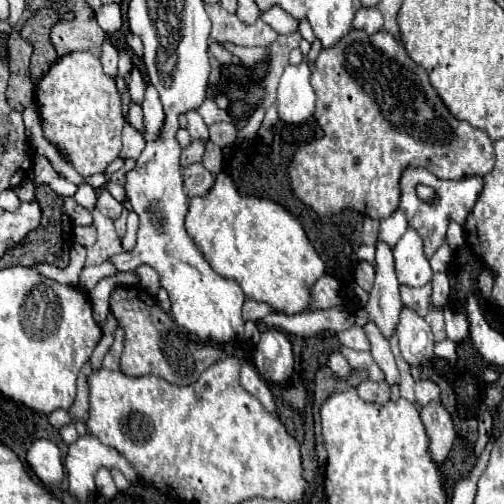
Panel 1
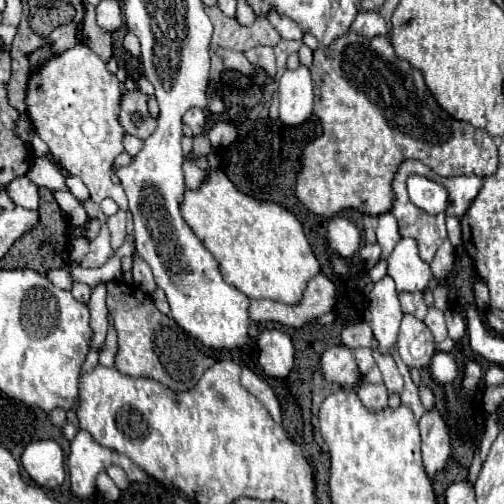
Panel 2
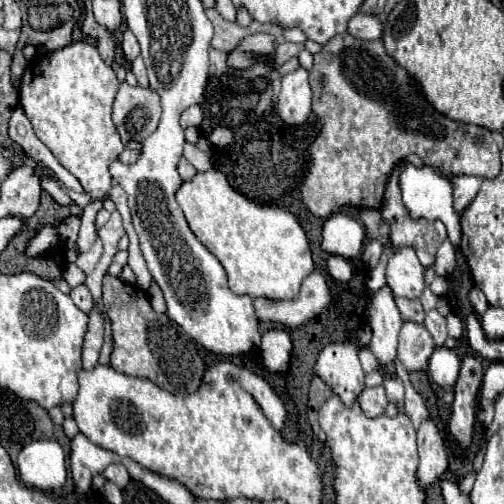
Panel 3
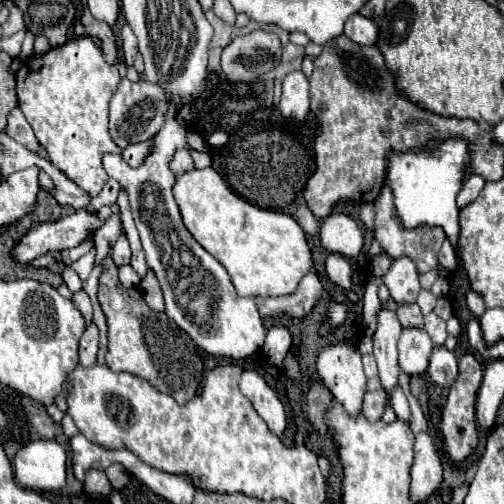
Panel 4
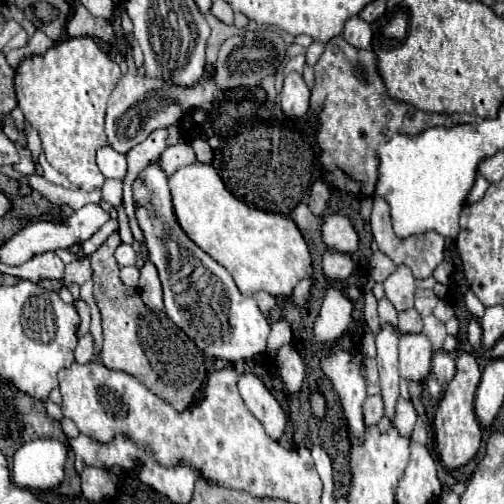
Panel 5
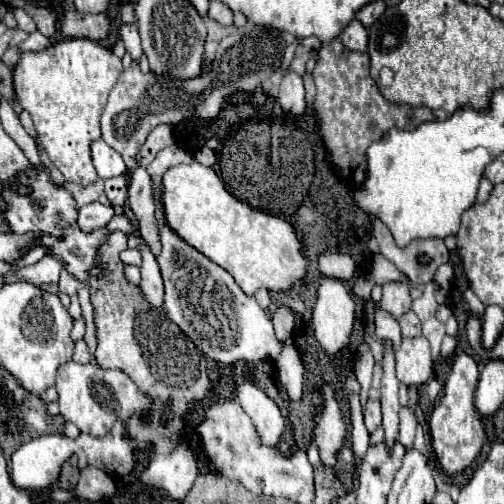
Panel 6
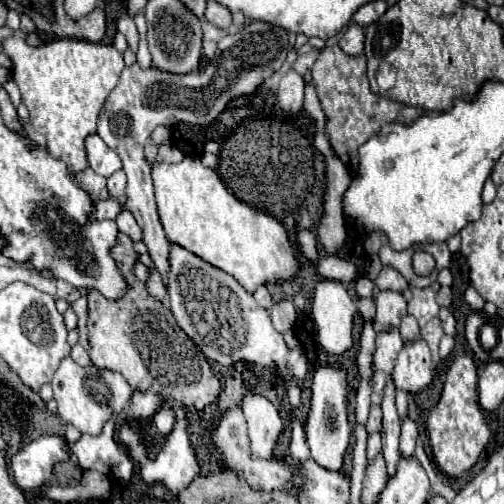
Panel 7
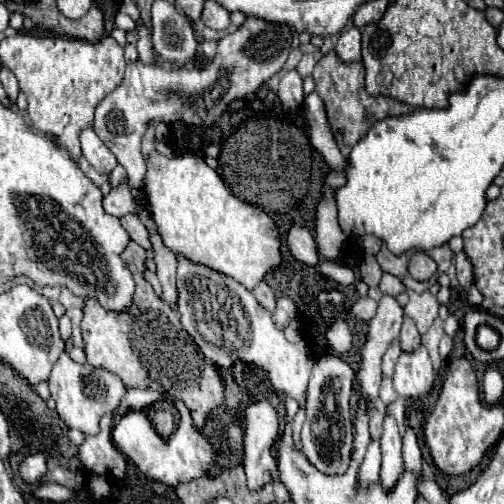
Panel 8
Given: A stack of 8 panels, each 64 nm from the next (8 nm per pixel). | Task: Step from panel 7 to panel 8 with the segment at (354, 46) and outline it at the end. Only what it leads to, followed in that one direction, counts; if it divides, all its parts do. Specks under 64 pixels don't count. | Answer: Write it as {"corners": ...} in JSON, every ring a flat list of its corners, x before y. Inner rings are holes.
{"corners":[[352,26,340,34,340,40,336,44,336,52,344,62,360,60,360,30,356,26]]}

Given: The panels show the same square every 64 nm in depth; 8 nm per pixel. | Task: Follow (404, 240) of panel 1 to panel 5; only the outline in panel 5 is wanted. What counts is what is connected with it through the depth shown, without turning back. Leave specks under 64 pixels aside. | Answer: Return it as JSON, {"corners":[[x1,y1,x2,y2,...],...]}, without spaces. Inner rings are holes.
{"corners":[[404,264,396,266,396,270,384,280,386,298,396,306,398,312,414,306,414,292,416,292,416,278,412,270]]}

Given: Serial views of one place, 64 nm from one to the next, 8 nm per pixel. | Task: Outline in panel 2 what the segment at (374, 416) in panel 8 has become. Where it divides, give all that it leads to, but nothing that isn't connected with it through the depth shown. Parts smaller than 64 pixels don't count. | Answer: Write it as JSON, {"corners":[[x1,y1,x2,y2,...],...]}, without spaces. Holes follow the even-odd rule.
{"corners":[[364,382,362,386,356,388,356,392,366,408,386,408,388,404,388,390,384,384]]}

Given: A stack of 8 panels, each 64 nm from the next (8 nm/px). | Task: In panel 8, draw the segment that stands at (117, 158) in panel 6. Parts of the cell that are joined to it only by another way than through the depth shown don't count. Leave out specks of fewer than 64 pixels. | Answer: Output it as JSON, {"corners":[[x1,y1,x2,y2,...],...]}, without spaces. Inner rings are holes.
{"corners":[[86,128,80,134,80,142,82,142,82,152,84,158,98,170,98,172,112,172,118,164,116,156,108,150,108,146,96,136,96,132,92,128]]}

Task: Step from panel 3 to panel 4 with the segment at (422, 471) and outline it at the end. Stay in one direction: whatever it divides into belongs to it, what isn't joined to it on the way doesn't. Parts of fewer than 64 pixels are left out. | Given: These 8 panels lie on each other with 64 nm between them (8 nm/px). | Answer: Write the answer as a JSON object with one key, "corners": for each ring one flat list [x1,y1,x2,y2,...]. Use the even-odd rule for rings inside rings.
{"corners":[[420,432,414,444,414,466,412,466,412,500,422,502,426,496,440,490,442,482,442,460,432,434]]}

